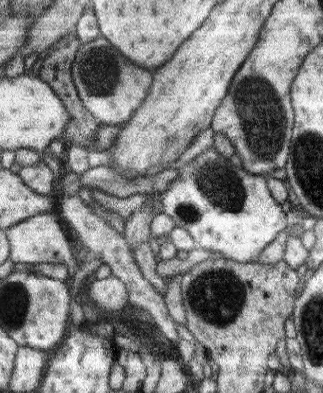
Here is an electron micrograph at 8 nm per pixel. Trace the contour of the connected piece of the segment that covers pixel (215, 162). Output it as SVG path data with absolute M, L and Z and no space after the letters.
M216 145L192 159L181 168L179 179L169 191L162 193L164 213L175 217L179 227L187 227L191 235L199 241L201 248L223 252L227 258L240 262L257 262L271 243L279 239L283 231L287 232L289 217L283 205L271 190L270 179L263 175L253 174L244 166L231 161Z

